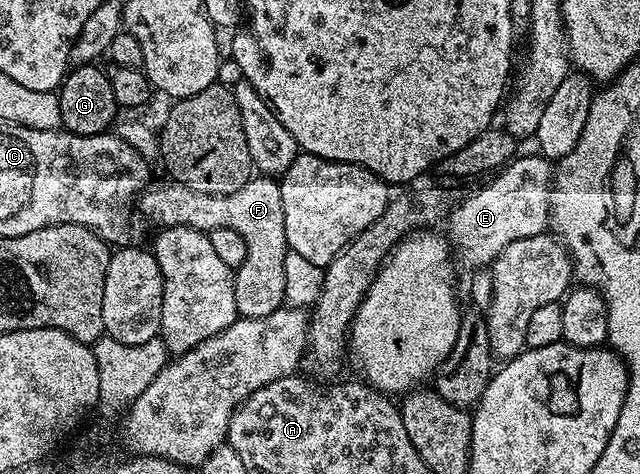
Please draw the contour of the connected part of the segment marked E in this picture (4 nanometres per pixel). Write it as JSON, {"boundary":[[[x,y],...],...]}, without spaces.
{"boundary":[[[539,153],[517,156],[503,170],[493,173],[485,181],[489,182],[474,191],[457,210],[455,207],[446,219],[446,237],[455,261],[461,267],[488,268],[502,248],[514,244],[514,240],[545,233],[552,213],[553,173],[553,163]]]}

